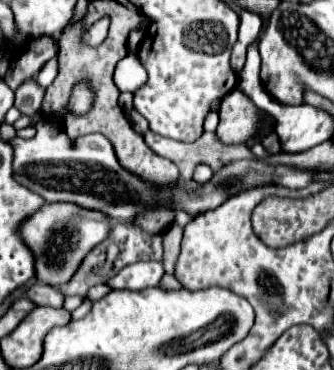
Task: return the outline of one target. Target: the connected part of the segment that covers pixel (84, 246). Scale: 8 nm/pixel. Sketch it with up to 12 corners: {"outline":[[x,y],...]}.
{"outline":[[45,203],[19,235],[37,281],[67,283],[109,237],[103,211]]}

